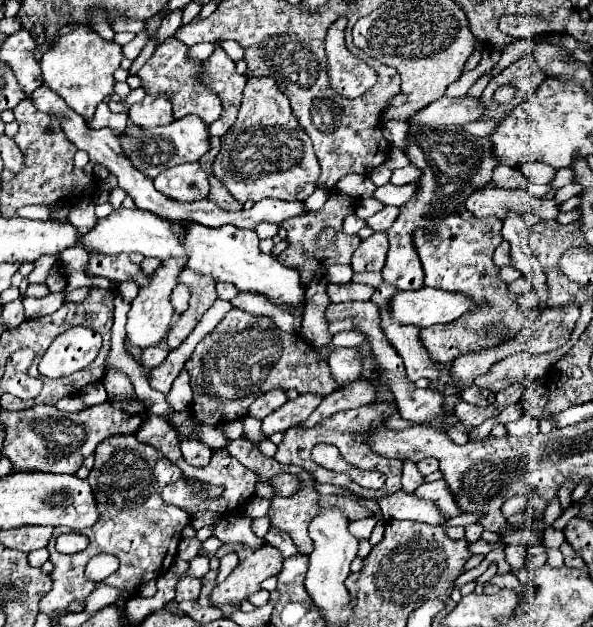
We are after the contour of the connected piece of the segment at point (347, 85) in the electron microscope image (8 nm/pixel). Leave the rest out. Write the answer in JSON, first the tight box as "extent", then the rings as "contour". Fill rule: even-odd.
{"extent":[325,17,377,99],"contour":[[[340,17],[327,31],[325,52],[329,85],[341,93],[341,97],[355,99],[369,91],[377,83],[377,73],[361,59],[349,53],[345,47],[344,30],[347,18]]]}

